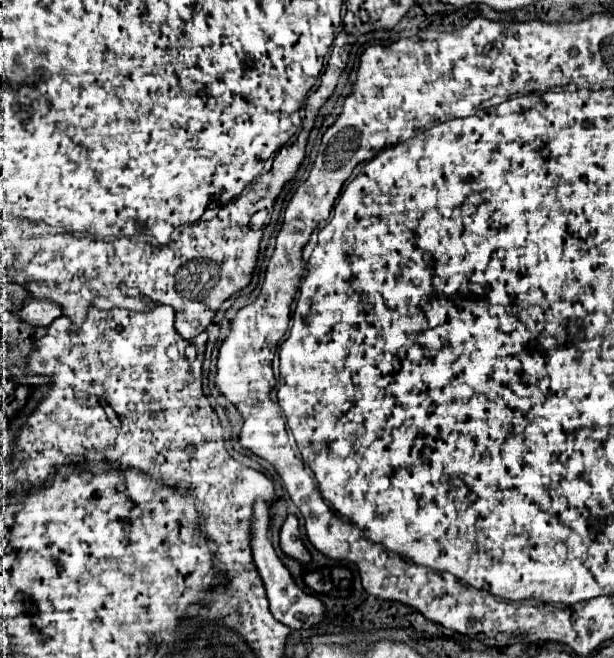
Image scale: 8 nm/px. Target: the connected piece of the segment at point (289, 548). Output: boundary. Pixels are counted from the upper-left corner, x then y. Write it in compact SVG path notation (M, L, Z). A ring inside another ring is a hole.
M288 514L284 524L282 524L280 548L282 548L284 554L288 554L290 558L294 558L298 562L310 562L310 554L304 548L302 540L300 540L300 534L298 534L298 518L292 516L292 514Z

